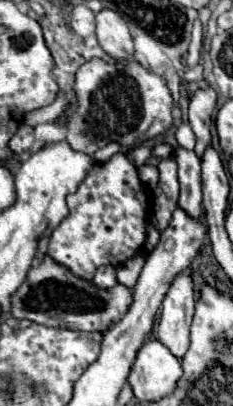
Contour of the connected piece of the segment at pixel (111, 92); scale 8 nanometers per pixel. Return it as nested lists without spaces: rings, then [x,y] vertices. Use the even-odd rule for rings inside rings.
[[[99,58],[85,62],[77,72],[75,94],[79,108],[69,116],[67,142],[73,150],[89,156],[109,142],[131,148],[137,142],[165,132],[173,124],[173,98],[163,76],[145,72],[137,62],[103,62]]]

